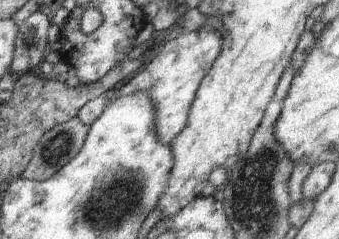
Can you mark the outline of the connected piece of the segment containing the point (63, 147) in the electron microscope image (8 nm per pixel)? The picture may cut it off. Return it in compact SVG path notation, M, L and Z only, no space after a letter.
M78 117L55 125L37 143L20 178L33 182L50 179L79 154L89 129L90 127L84 125Z

